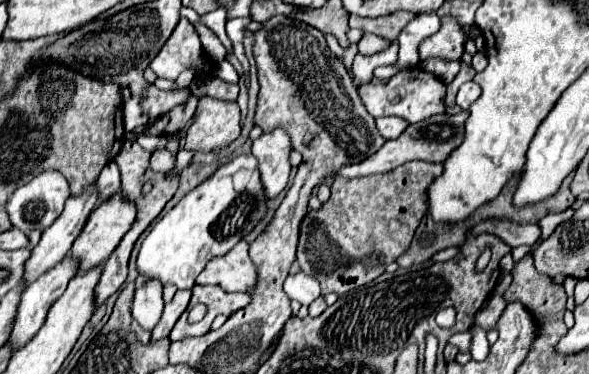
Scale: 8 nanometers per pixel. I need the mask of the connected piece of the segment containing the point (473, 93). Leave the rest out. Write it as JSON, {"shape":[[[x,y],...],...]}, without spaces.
{"shape":[[[469,81],[469,83],[463,83],[459,93],[457,93],[457,105],[461,109],[469,109],[471,103],[481,95],[481,87],[475,83],[475,81]]]}

